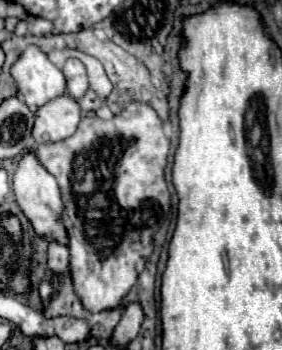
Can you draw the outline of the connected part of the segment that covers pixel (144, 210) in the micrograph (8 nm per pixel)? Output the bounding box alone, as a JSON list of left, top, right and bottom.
[35,102,169,312]

